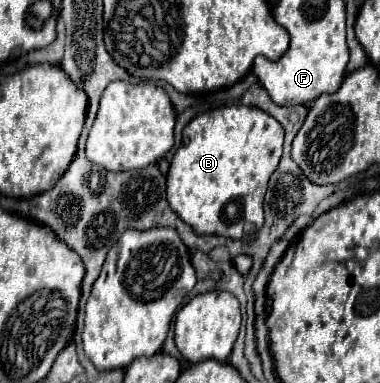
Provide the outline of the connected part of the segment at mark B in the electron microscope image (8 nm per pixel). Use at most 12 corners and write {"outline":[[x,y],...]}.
{"outline":[[245,105],[183,129],[167,201],[195,233],[263,225],[283,127]]}

